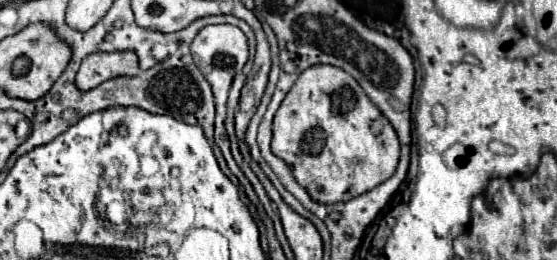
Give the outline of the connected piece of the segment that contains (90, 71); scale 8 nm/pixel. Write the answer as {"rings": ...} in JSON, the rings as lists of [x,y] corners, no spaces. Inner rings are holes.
{"rings":[[[130,50],[126,52],[96,52],[86,56],[82,62],[78,74],[76,74],[76,86],[80,90],[90,90],[104,80],[116,78],[116,76],[138,76],[140,64],[138,56]]]}

